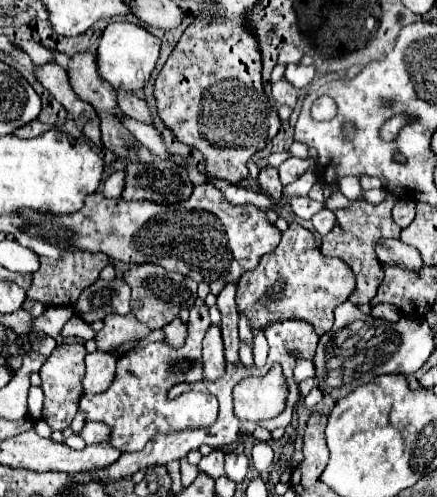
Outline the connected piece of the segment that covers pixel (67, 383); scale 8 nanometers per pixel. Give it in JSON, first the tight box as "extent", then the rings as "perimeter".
{"extent":[39,343,87,431],"perimeter":[[[63,343],[57,345],[55,351],[49,355],[49,359],[41,365],[39,375],[41,375],[41,389],[45,393],[45,401],[43,401],[43,409],[41,409],[41,419],[51,427],[51,431],[63,431],[71,425],[77,407],[79,407],[79,399],[83,395],[83,377],[85,377],[85,355],[87,349],[81,343]]]}

